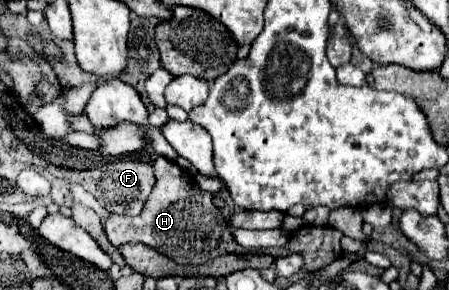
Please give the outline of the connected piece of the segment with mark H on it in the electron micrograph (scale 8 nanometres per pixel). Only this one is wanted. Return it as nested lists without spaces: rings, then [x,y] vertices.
[[[166,157],[154,161],[156,185],[140,215],[112,215],[104,223],[106,235],[114,247],[124,243],[144,243],[180,265],[200,265],[226,253],[242,253],[234,241],[224,217],[210,215],[210,195],[200,191],[190,175]]]

